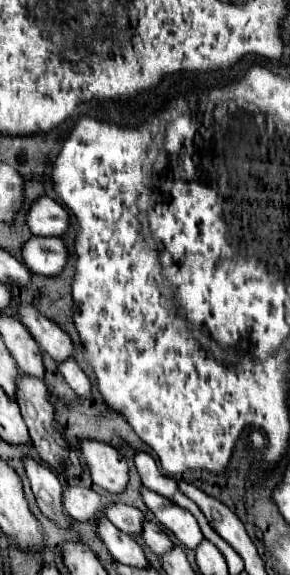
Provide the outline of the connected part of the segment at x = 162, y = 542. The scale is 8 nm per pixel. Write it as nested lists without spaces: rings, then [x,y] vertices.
[[[145,519],[141,537],[143,537],[145,545],[147,545],[147,547],[149,547],[156,555],[163,555],[175,546],[174,543],[171,543],[171,539],[163,533],[163,529],[161,529],[157,523],[153,523],[153,527],[157,527],[157,529],[151,529],[151,527],[147,527],[147,525],[151,525],[151,521]]]

